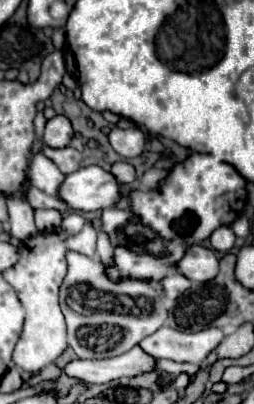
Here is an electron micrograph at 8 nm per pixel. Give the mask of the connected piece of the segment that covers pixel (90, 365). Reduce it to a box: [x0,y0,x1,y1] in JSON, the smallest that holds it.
[63,346,155,384]

